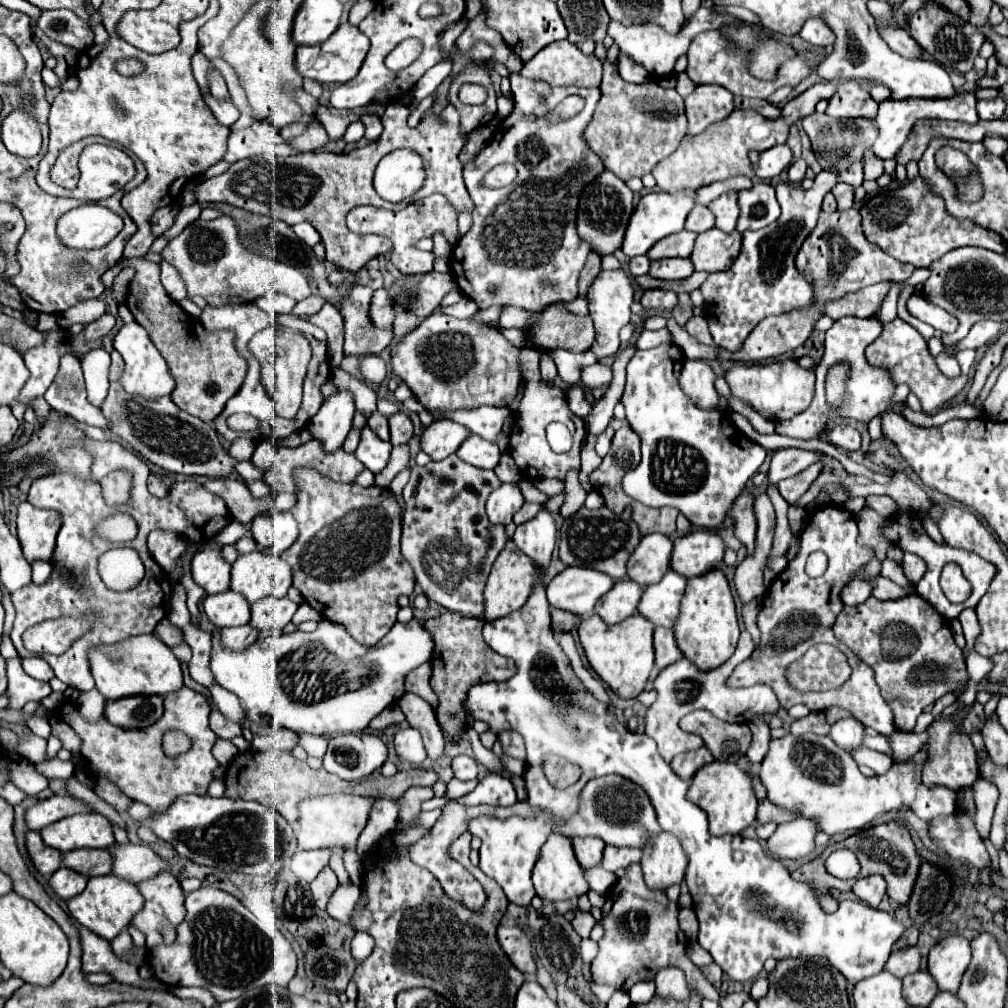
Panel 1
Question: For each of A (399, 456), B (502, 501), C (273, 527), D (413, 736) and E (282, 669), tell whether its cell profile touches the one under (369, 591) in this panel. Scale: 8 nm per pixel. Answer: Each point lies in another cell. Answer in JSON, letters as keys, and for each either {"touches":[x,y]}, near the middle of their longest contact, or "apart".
{"A":{"touches":[380,486]},"B":"apart","C":{"touches":[298,529]},"D":"apart","E":{"touches":[350,634]}}

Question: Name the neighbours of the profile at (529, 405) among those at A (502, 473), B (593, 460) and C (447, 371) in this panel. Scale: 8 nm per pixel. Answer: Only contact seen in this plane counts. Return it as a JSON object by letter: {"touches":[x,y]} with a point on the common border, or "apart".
{"A":{"touches":[515,463]},"B":{"touches":[579,451]},"C":{"touches":[521,367]}}

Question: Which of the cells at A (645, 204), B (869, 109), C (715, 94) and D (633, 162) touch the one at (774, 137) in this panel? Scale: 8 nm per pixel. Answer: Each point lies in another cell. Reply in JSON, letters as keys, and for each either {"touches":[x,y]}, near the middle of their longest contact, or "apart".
{"A":{"touches":[677,191]},"B":{"touches":[834,92]},"C":{"touches":[711,123]},"D":{"touches":[669,155]}}

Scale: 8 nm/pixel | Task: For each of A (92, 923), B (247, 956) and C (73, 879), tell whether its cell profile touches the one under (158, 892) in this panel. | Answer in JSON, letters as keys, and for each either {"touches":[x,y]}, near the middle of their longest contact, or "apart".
{"A":{"touches":[142,904]},"B":{"touches":[176,926]},"C":"apart"}

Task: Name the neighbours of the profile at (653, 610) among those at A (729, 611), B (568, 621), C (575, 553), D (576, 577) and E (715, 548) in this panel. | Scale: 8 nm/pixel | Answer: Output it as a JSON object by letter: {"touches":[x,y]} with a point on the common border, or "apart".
{"A":{"touches":[680,603]},"B":"apart","C":"apart","D":"apart","E":{"touches":[679,573]}}

